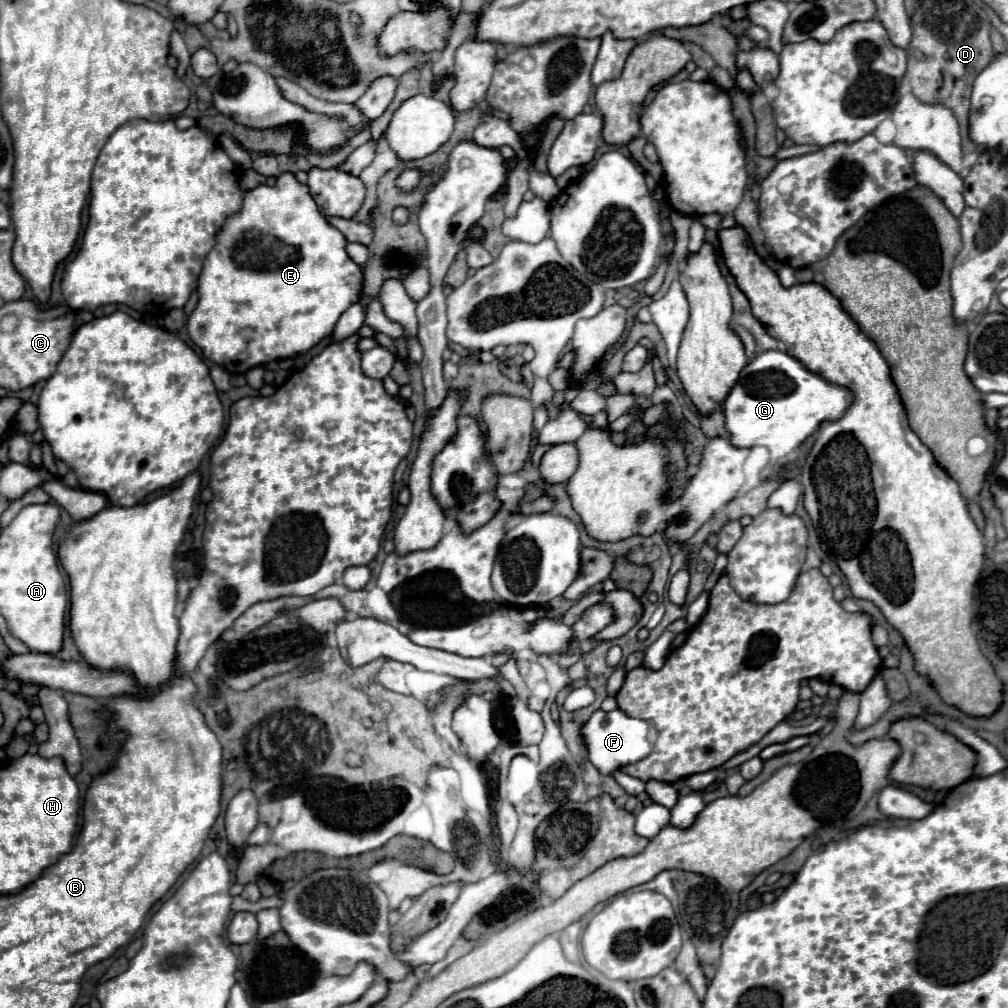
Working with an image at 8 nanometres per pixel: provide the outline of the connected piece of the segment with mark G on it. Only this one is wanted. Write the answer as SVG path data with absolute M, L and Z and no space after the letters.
M763 351L741 371L737 385L723 403L723 413L731 443L737 447L765 445L771 453L771 463L781 463L785 455L811 437L821 423L841 419L851 403L851 389L829 383L789 353Z

